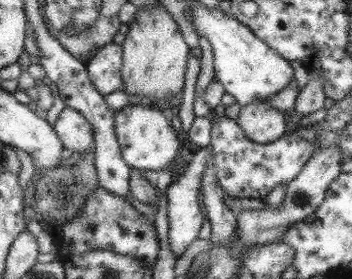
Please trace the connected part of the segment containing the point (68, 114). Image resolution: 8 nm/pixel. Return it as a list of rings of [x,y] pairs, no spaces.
[[[68,107],[61,110],[53,128],[64,151],[67,150],[72,155],[93,152],[94,130],[76,110]]]

